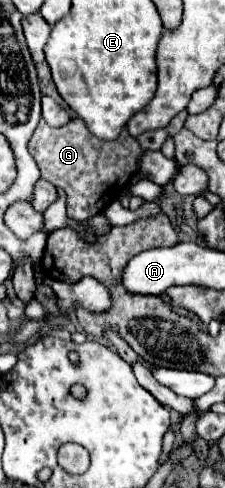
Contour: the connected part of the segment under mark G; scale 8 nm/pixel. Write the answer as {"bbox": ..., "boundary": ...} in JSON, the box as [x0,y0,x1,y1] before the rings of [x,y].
{"bbox":[28,118,144,220],"boundary":[[[74,118],[60,128],[52,128],[40,120],[30,138],[28,150],[40,168],[40,178],[64,190],[68,216],[74,220],[88,220],[90,216],[104,212],[106,206],[110,206],[130,184],[144,154],[138,140],[132,138],[126,128],[116,140],[100,140],[88,132],[80,118]]]}

